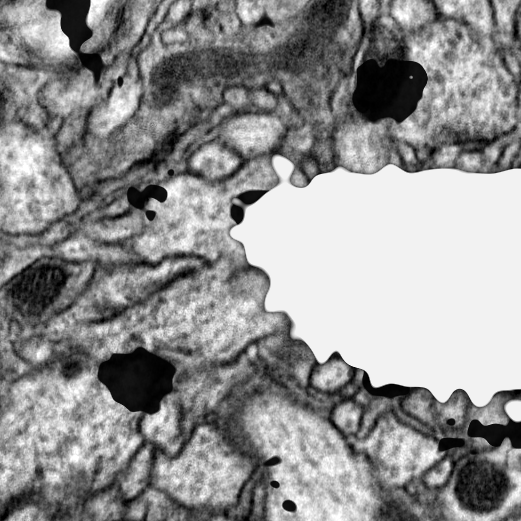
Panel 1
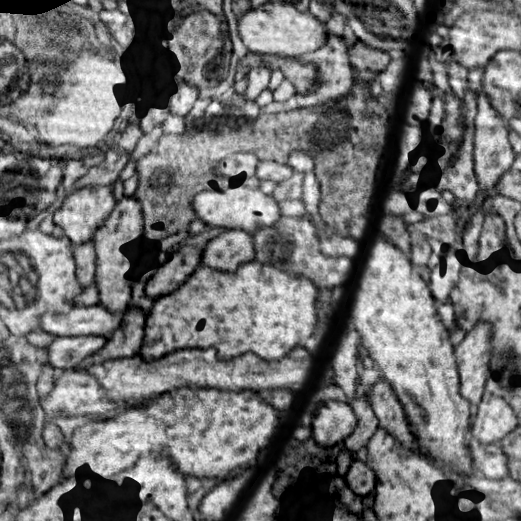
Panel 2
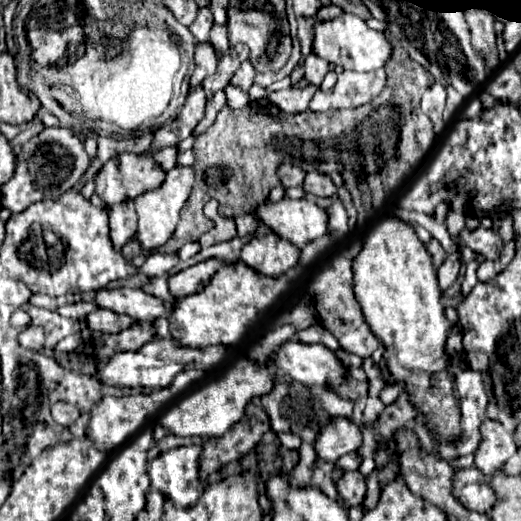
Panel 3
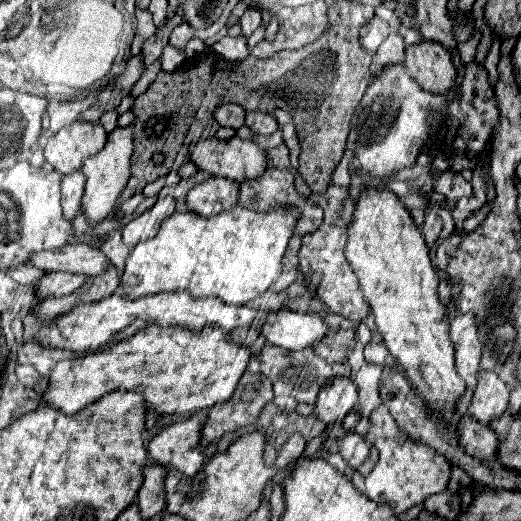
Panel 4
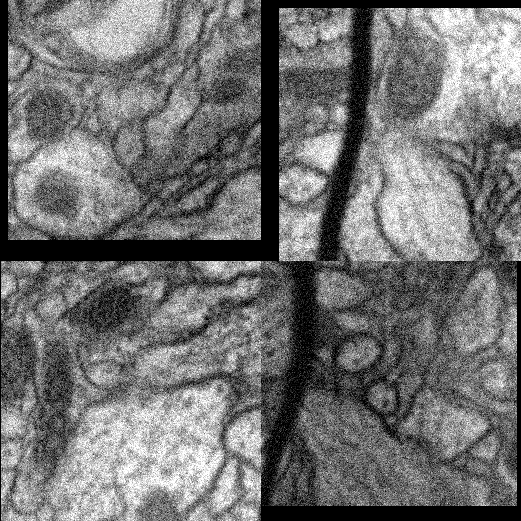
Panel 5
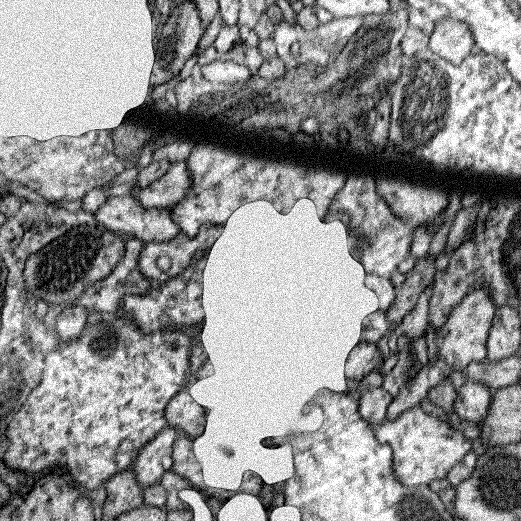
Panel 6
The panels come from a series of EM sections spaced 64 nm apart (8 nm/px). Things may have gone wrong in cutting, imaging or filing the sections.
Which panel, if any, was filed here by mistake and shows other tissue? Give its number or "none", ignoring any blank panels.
none

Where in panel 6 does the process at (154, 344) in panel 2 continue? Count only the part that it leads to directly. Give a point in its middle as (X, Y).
(291, 179)

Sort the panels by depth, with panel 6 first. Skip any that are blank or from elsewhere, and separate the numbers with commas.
6, 1, 5, 3, 4, 2

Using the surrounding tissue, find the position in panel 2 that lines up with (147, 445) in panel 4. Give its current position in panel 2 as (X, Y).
(194, 505)

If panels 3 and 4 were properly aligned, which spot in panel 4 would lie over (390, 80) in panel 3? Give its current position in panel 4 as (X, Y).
(328, 16)

